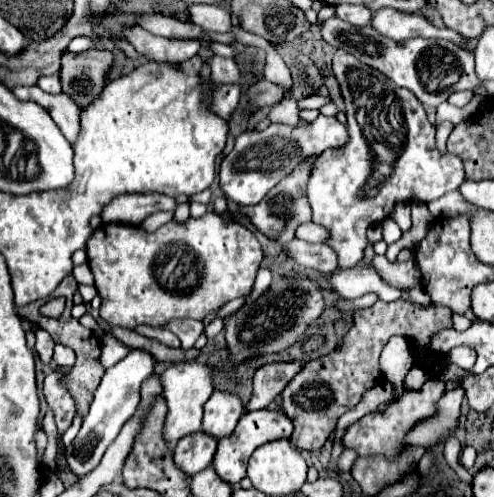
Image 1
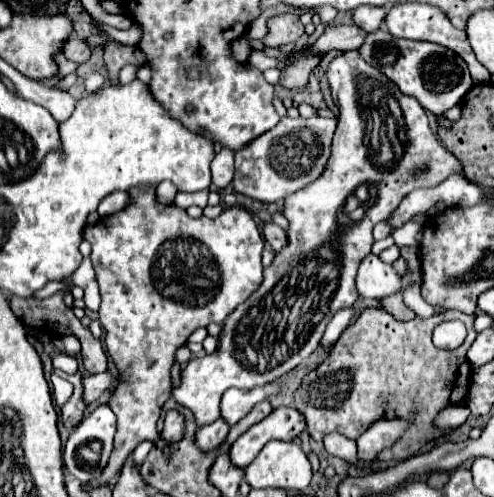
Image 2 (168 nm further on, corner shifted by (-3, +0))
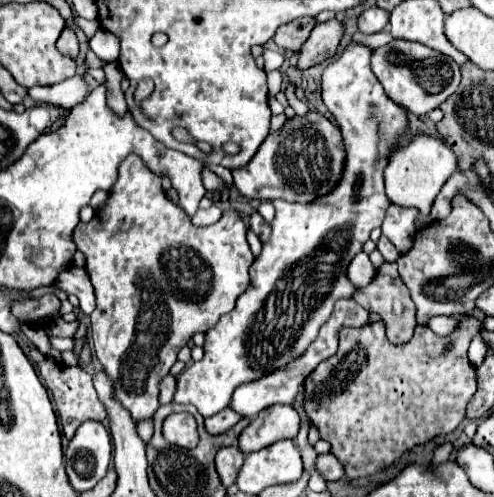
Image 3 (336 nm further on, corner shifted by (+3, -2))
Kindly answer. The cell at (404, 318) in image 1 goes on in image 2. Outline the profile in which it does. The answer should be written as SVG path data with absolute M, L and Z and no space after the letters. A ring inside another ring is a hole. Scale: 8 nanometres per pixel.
M366 309L362 311L354 323L350 325L350 329L346 329L342 333L342 337L338 339L338 343L332 347L332 351L328 353L328 359L316 367L314 371L310 371L300 389L294 395L296 401L296 409L306 417L306 425L308 425L308 433L310 437L314 437L316 441L322 441L328 433L338 431L342 435L346 435L348 439L358 439L370 425L374 425L376 421L382 419L410 419L412 411L416 409L416 395L418 395L418 417L410 419L410 427L404 431L404 435L390 447L384 449L378 455L378 461L402 461L408 459L412 455L416 455L420 451L420 447L428 441L436 441L442 435L448 435L452 429L440 431L434 427L434 419L436 415L446 409L448 405L466 405L468 403L468 387L470 387L470 375L472 375L472 367L466 359L466 351L470 349L470 345L476 339L476 329L474 329L474 319L476 315L464 315L460 311L444 311L438 313L430 319L412 319L408 323L400 323L396 321L390 313L382 311L382 309ZM448 319L460 319L466 329L468 329L468 337L466 343L456 349L456 351L442 351L436 349L434 353L434 343L432 343L432 331L438 323L448 321ZM462 365L466 365L466 377L460 377ZM418 383L418 389L416 389Z

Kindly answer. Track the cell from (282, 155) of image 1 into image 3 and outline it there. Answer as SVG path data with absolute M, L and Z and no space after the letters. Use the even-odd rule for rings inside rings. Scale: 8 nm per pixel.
M312 111L310 117L292 117L278 131L272 131L248 165L232 169L234 187L240 195L248 199L288 199L288 201L306 201L324 191L332 191L336 179L340 179L344 163L344 145L340 139L340 129L328 121L318 111Z

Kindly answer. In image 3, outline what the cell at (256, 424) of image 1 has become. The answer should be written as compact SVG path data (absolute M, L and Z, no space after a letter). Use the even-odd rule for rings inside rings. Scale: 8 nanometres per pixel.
M272 405L260 411L238 437L242 453L260 451L276 441L294 439L300 429L300 415L290 405Z

